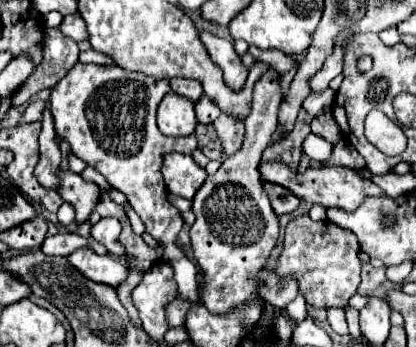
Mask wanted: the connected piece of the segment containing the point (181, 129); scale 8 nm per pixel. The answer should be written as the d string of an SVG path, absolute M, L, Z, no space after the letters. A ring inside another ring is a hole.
M169 91L157 107L157 125L165 135L191 135L197 125L193 101Z

